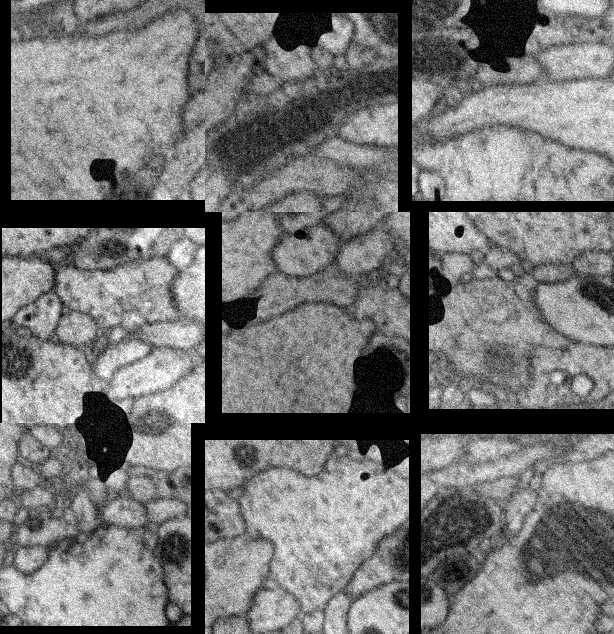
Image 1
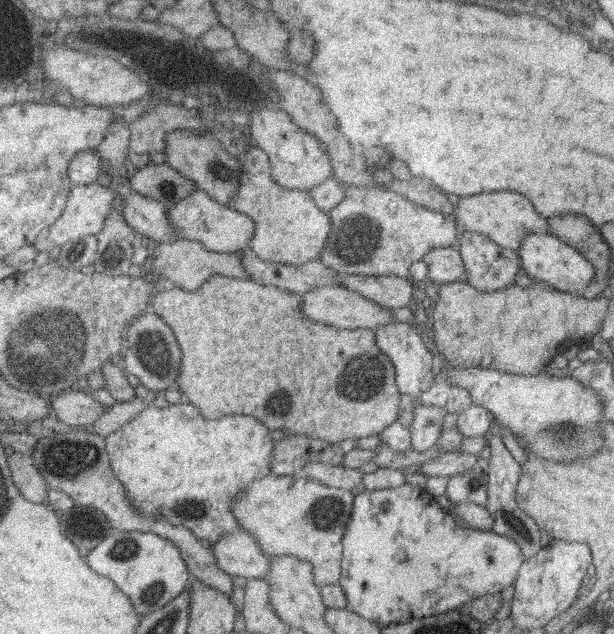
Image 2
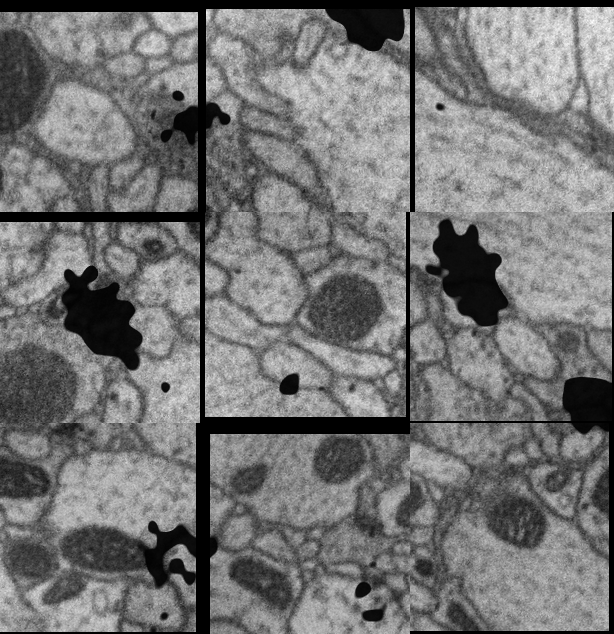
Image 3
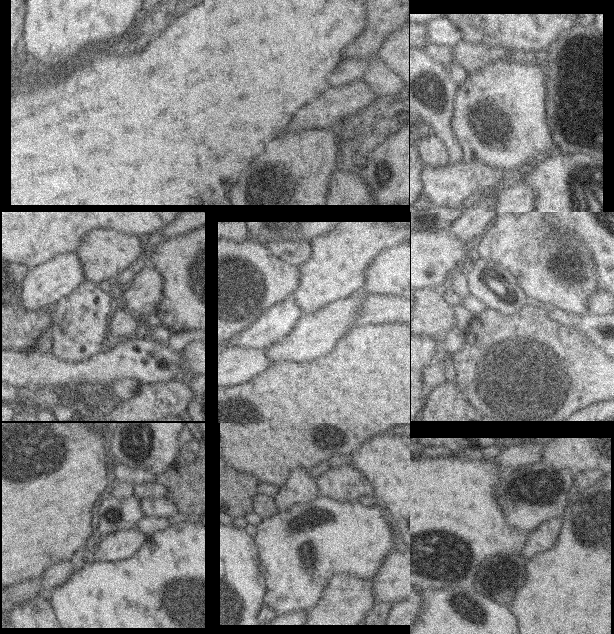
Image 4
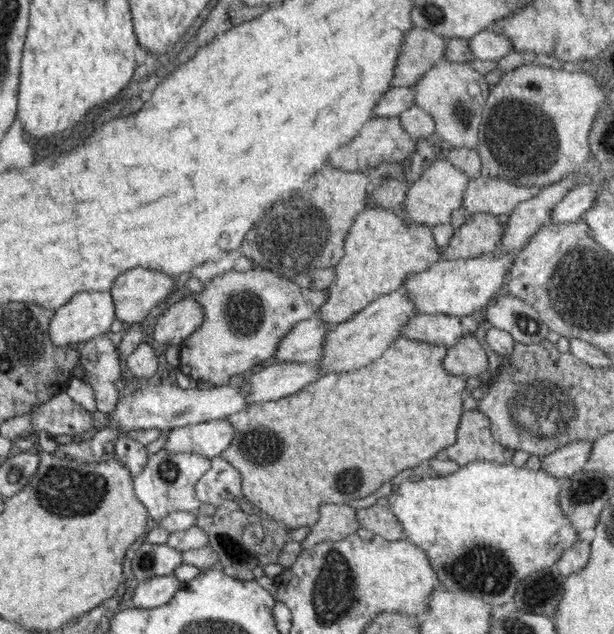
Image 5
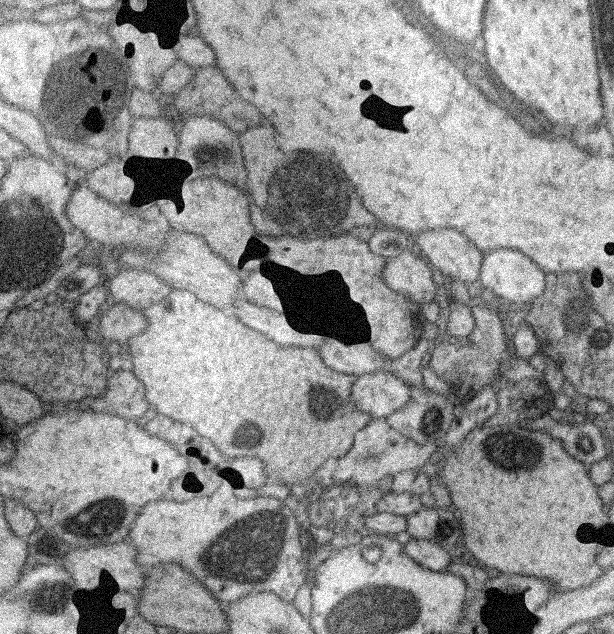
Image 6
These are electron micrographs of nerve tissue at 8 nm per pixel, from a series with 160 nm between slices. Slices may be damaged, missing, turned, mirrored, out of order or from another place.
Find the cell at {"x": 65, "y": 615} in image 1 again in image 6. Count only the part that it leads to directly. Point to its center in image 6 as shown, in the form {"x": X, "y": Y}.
{"x": 359, "y": 610}

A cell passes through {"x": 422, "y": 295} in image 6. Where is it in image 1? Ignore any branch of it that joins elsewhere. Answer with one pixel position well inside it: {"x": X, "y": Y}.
{"x": 76, "y": 329}

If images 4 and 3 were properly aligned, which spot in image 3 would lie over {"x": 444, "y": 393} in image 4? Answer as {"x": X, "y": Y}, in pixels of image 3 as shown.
{"x": 98, "y": 414}

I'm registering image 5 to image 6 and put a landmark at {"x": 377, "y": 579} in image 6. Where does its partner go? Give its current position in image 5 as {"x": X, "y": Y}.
{"x": 224, "y": 618}

